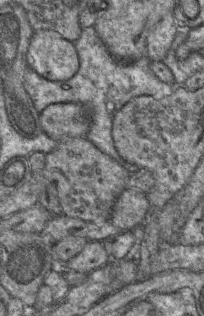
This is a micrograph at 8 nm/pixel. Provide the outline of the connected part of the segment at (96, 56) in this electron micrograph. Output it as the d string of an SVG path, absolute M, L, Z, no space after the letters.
M94 26L83 28L80 37L74 43L78 57L79 69L70 79L50 81L29 66L24 74L24 87L30 96L35 109L40 114L47 106L54 103L75 102L86 106L91 113L91 124L87 138L103 153L112 157L128 172L135 173L140 168L125 161L115 148L112 137L112 126L115 114L131 99L149 95L155 99L165 98L173 93L176 84L161 81L150 69L146 56L130 62L119 61L108 51Z

